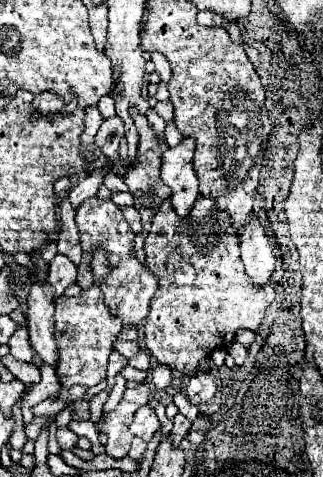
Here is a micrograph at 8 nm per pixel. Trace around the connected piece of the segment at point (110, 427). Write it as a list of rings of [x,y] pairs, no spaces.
[[[121,413],[119,419],[111,421],[111,417],[107,417],[103,423],[101,423],[101,431],[109,437],[107,441],[107,455],[115,457],[115,459],[121,459],[127,455],[129,447],[131,447],[131,439],[133,435],[129,433],[129,425],[133,421],[133,415],[135,413]]]

